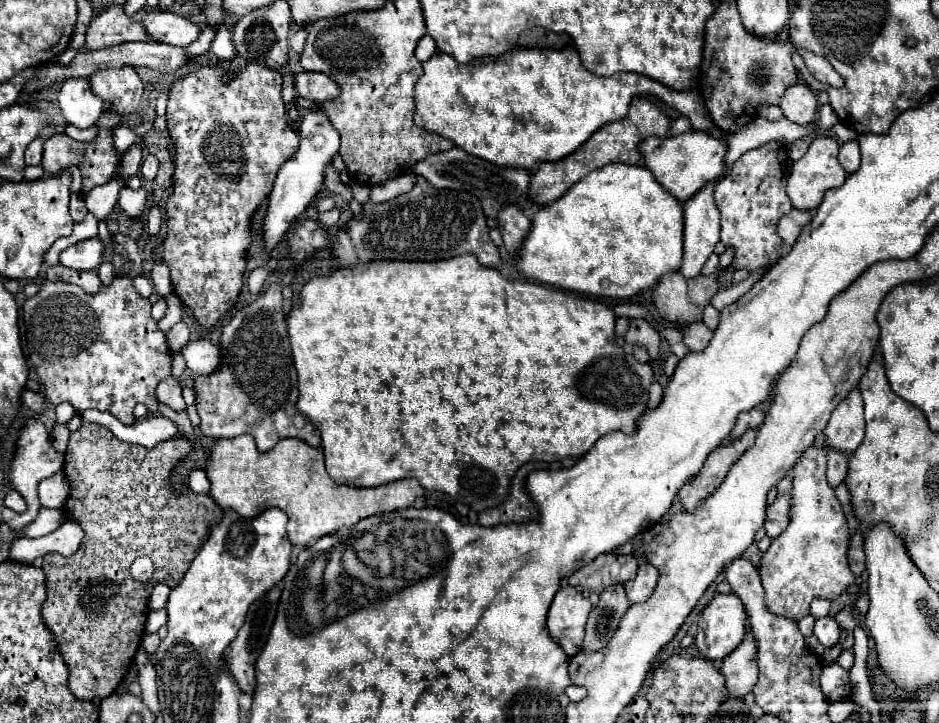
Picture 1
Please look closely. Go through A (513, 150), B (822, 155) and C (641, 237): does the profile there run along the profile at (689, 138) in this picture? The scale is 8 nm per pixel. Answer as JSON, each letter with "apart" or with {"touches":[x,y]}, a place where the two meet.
{"A":{"touches":[700,129]},"B":"apart","C":{"touches":[661,184]}}

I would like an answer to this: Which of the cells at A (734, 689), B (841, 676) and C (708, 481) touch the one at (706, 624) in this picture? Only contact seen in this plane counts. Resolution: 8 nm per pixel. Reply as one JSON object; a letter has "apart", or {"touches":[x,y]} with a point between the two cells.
{"A":{"touches":[735,649]},"B":"apart","C":"apart"}

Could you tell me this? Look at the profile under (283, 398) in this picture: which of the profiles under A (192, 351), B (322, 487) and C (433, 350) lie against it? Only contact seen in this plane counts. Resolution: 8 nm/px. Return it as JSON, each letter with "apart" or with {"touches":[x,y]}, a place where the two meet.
{"A":{"touches":[218,362]},"B":{"touches":[273,446]},"C":{"touches":[297,386]}}

